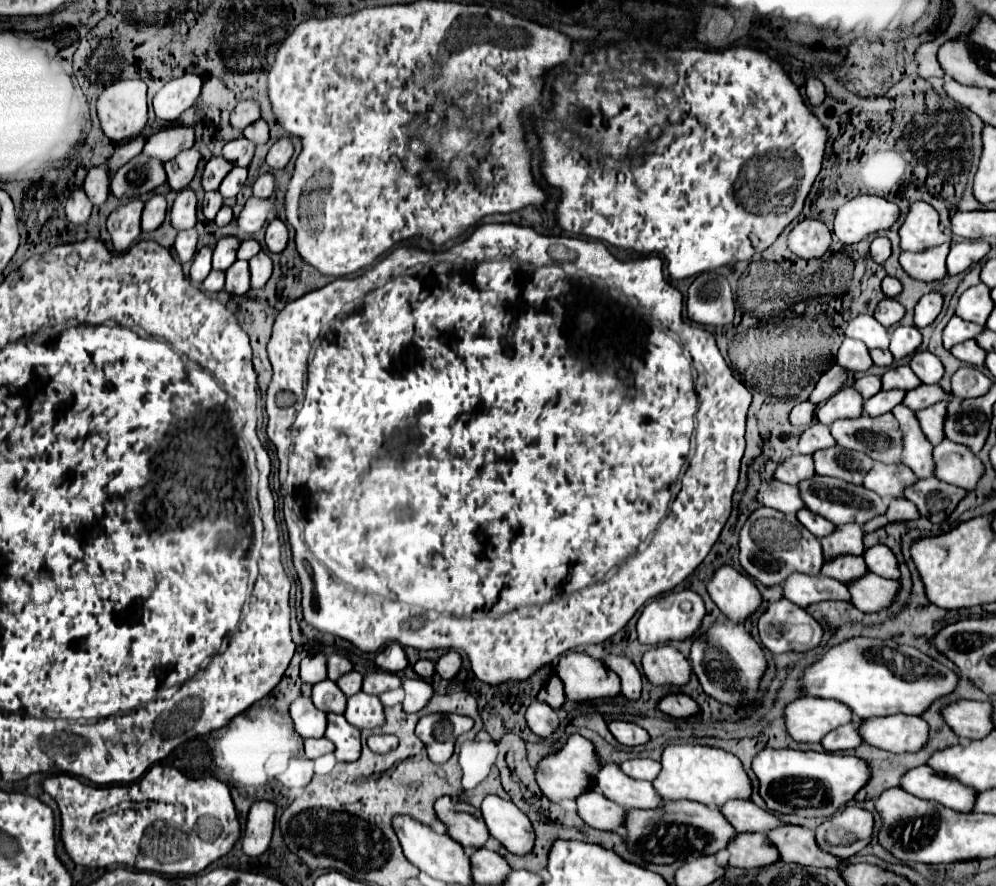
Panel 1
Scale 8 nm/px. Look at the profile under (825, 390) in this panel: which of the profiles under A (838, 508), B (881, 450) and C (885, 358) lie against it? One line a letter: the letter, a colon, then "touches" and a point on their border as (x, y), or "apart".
A: apart
B: apart
C: apart

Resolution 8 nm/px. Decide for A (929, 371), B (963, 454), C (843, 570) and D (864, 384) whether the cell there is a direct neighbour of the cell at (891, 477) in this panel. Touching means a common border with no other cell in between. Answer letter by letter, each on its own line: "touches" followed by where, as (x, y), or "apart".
A: apart
B: apart
C: apart
D: apart

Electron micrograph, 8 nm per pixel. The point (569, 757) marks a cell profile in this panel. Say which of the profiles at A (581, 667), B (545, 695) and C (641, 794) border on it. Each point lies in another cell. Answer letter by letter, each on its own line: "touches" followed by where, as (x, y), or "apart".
A: apart
B: apart
C: touches (595, 774)

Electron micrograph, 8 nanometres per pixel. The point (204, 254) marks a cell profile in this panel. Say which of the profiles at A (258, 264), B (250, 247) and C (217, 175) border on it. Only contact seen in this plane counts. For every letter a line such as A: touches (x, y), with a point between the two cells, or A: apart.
A: apart
B: apart
C: apart

